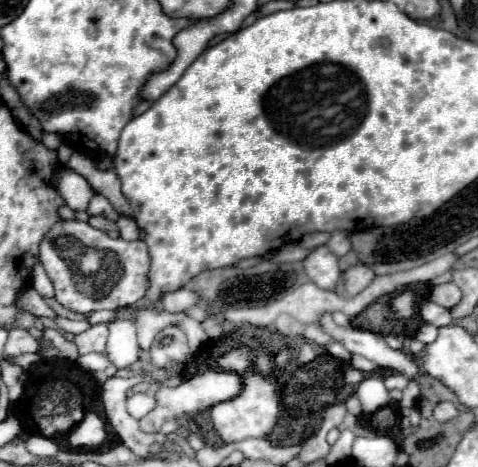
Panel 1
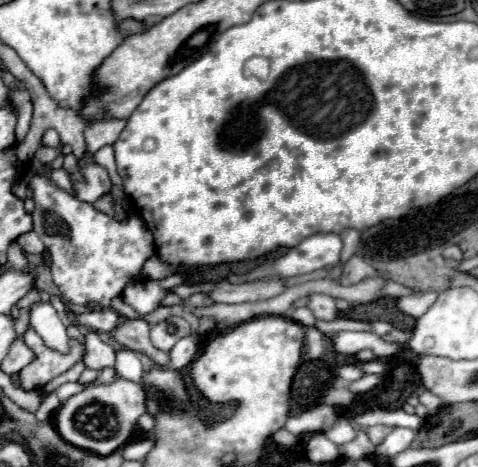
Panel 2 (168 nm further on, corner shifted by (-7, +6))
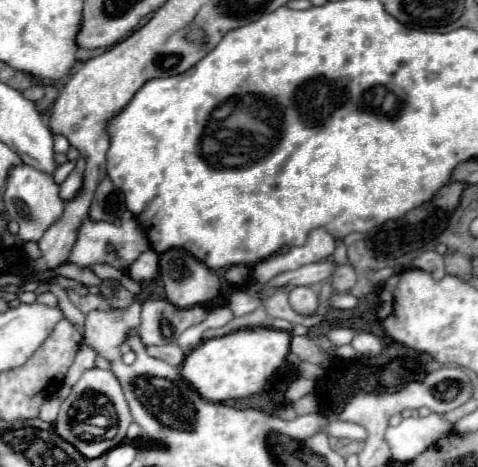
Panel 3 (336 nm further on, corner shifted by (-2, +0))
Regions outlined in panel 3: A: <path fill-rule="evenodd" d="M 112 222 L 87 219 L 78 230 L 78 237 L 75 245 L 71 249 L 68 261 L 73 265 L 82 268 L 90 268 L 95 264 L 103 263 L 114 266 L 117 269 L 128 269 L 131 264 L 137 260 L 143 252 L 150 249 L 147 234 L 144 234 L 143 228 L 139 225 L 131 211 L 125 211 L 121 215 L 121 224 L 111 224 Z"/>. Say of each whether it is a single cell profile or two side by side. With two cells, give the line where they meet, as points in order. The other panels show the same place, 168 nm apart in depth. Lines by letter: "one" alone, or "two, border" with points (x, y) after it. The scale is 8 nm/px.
A: one

